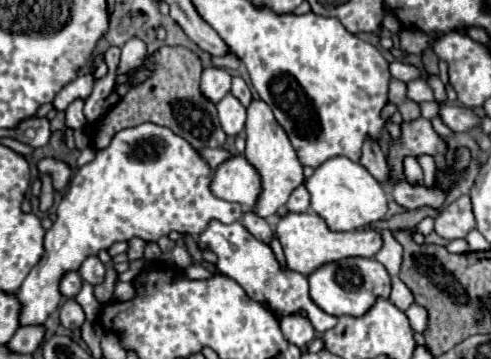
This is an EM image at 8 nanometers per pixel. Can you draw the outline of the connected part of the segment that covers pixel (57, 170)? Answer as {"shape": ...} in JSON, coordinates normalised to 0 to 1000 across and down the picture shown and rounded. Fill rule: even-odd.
{"shape":[[[88,440],[84,451],[77,451],[75,468],[79,479],[100,479],[100,485],[104,485],[108,518],[112,518],[112,529],[120,529],[120,535],[124,535],[124,529],[141,513],[141,501],[145,501],[145,474],[141,474],[141,462],[128,457],[128,451],[116,451],[116,446],[108,446],[108,440]]]}

